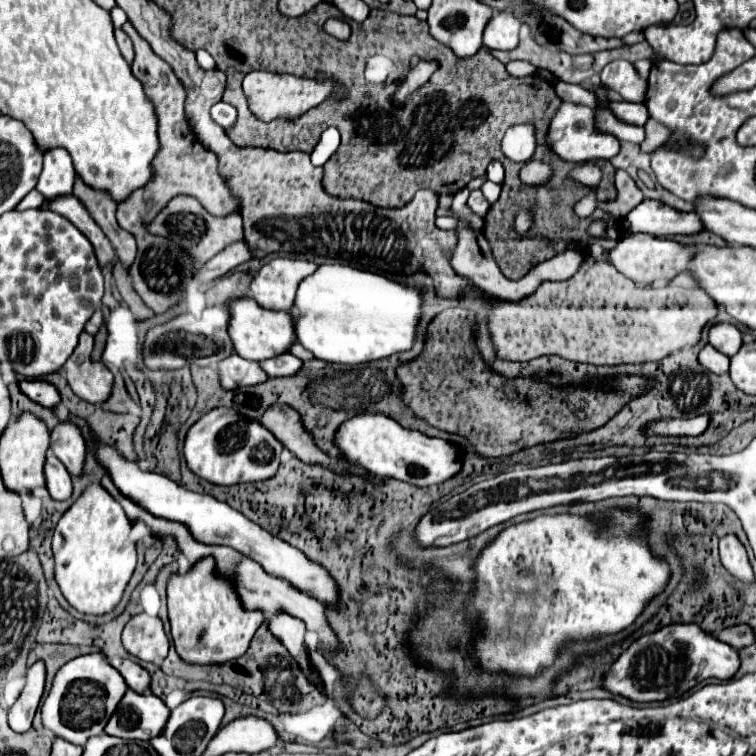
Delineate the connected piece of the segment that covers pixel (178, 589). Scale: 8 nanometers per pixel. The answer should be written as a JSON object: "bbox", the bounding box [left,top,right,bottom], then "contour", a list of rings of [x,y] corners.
{"bbox":[168,560,264,666],"contour":[[[200,560],[192,570],[182,576],[174,574],[168,582],[168,618],[172,626],[172,640],[178,656],[188,664],[214,666],[226,664],[246,654],[252,636],[264,622],[262,610],[244,610],[234,596],[234,588],[226,580],[214,576],[214,564]]]}

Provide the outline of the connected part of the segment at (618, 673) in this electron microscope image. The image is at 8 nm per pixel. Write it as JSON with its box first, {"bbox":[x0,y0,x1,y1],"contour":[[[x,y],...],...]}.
{"bbox":[602,624,740,702],"contour":[[[670,624],[634,640],[604,674],[602,688],[632,702],[660,702],[666,698],[680,698],[708,678],[730,680],[738,664],[740,660],[734,648],[722,644],[696,624]]]}

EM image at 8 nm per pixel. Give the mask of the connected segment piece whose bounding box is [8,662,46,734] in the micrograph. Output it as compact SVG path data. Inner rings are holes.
M36 662L28 670L28 682L8 714L8 724L14 732L22 734L22 732L30 730L36 708L38 708L42 692L44 692L44 680L46 680L46 668L42 662Z

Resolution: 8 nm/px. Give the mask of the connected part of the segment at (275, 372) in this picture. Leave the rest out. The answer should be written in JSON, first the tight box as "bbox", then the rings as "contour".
{"bbox":[262,352,302,378],"contour":[[[286,352],[286,354],[282,354],[282,356],[276,356],[274,360],[262,362],[262,368],[264,368],[264,372],[266,372],[268,376],[272,376],[272,378],[276,378],[276,376],[278,376],[278,378],[282,378],[282,376],[294,376],[294,374],[300,372],[302,360],[296,358],[296,356],[290,354],[290,352]]]}

